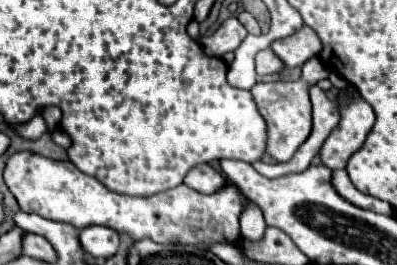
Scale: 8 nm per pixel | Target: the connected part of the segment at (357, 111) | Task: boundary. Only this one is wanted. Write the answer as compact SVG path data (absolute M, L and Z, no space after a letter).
M350 90L348 98L340 106L338 126L322 144L320 150L322 164L332 170L346 168L348 158L364 144L366 134L374 126L374 120L376 118L372 106L360 96L360 92Z

